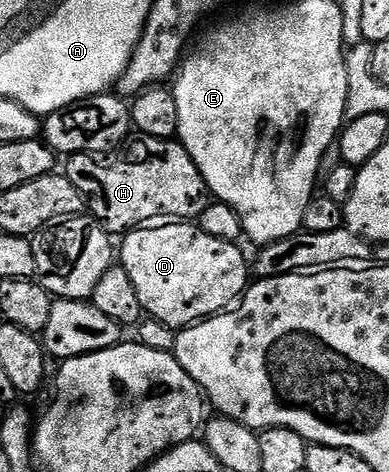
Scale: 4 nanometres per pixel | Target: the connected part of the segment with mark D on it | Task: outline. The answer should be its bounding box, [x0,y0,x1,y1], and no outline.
[119,223,251,331]

